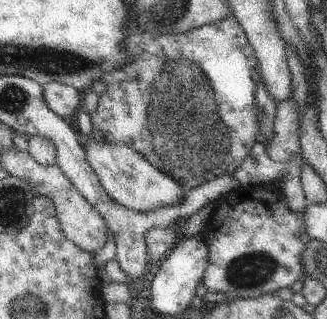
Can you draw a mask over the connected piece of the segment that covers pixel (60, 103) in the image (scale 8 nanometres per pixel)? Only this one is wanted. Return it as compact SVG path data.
M49 82L43 93L47 107L64 120L77 114L83 104L83 93L66 83Z

